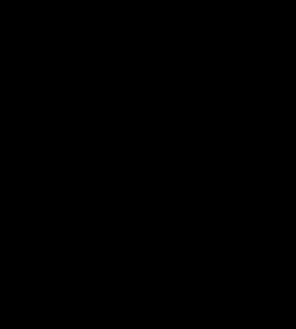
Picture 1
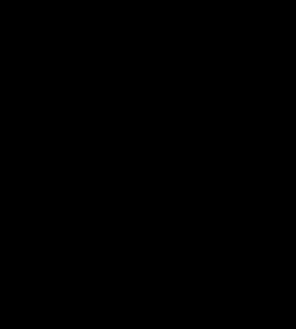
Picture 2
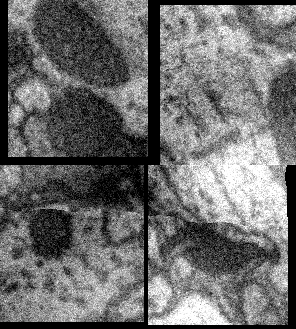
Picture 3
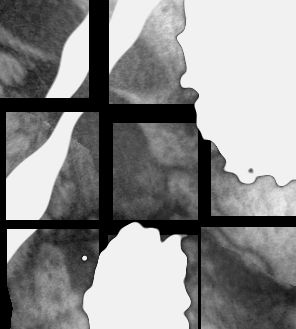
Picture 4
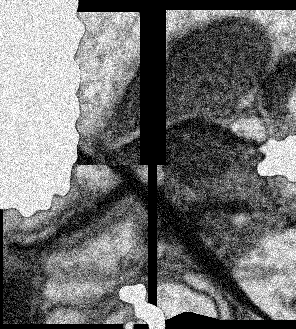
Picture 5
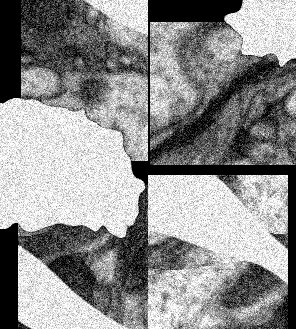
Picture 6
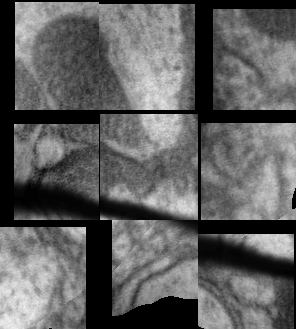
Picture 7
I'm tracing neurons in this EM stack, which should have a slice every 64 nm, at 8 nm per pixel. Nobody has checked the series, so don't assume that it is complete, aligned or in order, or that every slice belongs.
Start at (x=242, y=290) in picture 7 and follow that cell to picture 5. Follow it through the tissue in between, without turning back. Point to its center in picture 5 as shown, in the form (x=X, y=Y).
(x=80, y=291)

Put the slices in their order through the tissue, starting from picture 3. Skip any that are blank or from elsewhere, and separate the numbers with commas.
3, 4, 6, 5, 7

